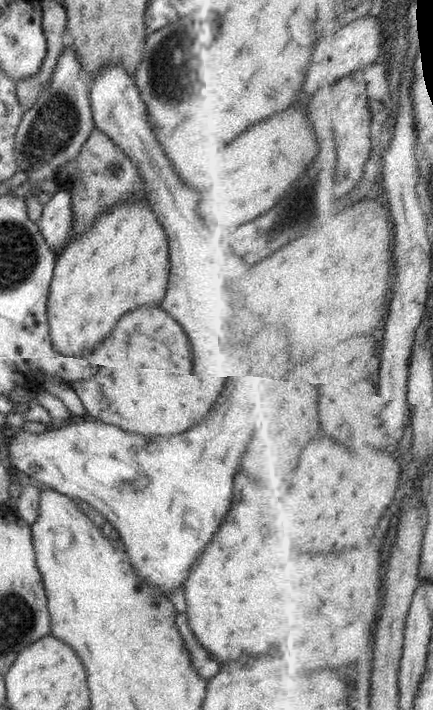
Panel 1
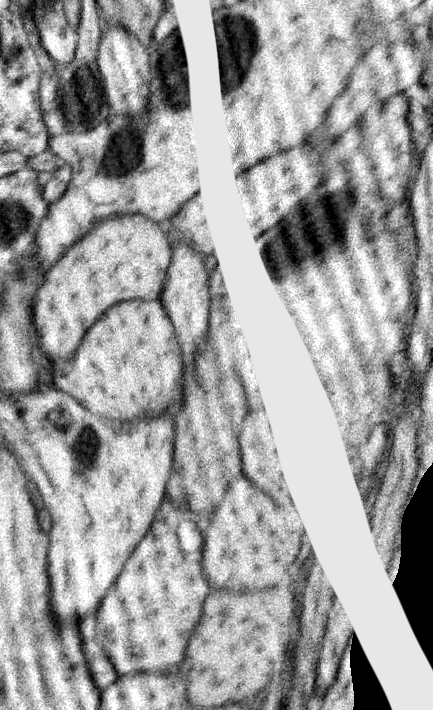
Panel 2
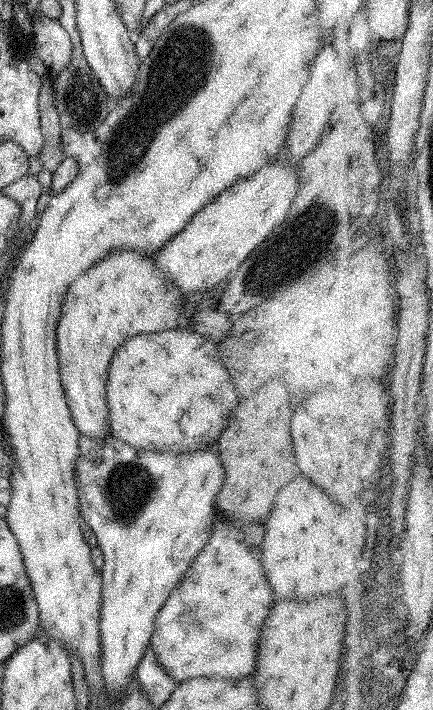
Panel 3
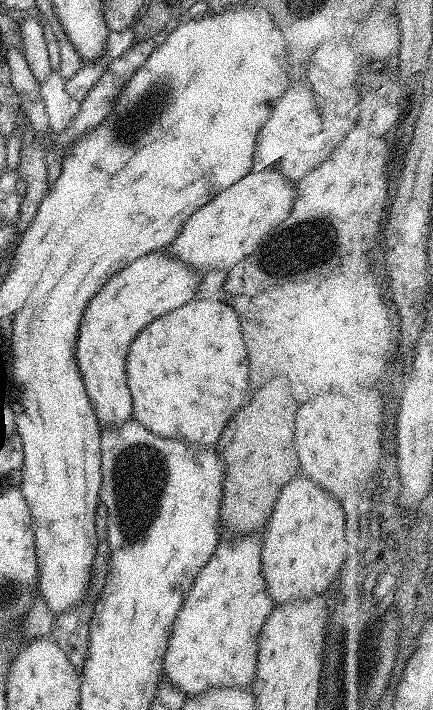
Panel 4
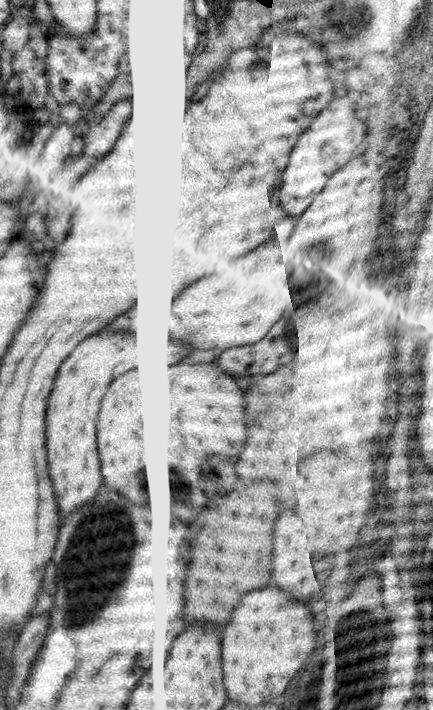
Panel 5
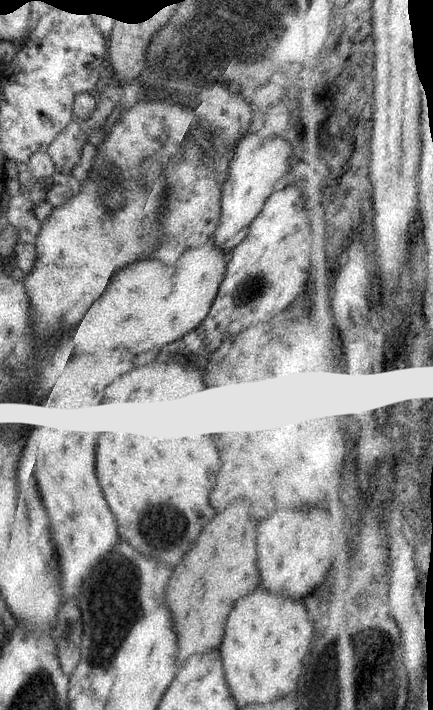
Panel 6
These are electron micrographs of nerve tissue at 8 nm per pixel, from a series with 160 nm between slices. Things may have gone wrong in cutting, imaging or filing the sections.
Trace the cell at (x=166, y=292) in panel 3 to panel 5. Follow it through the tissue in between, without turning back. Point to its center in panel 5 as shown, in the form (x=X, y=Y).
(x=75, y=402)

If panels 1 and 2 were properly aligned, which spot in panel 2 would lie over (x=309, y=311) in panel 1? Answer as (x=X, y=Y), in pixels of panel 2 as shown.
(x=331, y=323)

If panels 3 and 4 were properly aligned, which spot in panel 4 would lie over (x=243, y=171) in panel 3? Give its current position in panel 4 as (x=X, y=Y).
(x=230, y=177)

